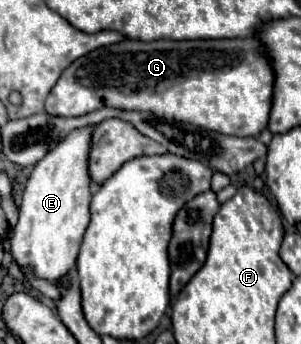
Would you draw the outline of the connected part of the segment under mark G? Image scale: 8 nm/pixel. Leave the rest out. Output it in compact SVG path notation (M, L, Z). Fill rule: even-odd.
M255 37L123 41L73 61L51 89L45 111L59 117L79 117L101 107L137 109L223 135L257 137L267 127L271 95L273 71Z

